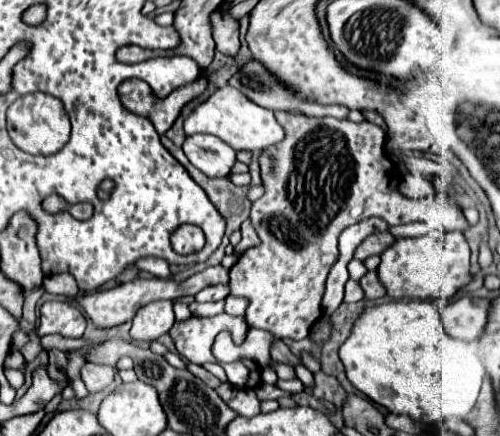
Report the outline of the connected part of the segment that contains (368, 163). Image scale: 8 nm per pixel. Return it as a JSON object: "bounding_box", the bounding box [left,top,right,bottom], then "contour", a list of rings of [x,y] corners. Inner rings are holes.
{"bounding_box":[229,112,435,340],"contour":[[[275,112],[277,122],[285,130],[285,138],[279,144],[265,148],[259,156],[261,180],[265,194],[251,206],[251,226],[255,228],[261,244],[249,248],[239,262],[229,270],[229,288],[233,296],[249,298],[249,326],[271,332],[277,338],[303,340],[309,336],[311,326],[323,316],[321,298],[325,292],[325,280],[331,266],[339,258],[337,238],[339,234],[361,220],[377,216],[389,226],[407,222],[425,222],[433,208],[435,198],[407,198],[399,192],[401,178],[395,178],[395,166],[385,152],[385,132],[371,122],[349,122],[337,118],[309,118],[293,112]],[[297,164],[297,194],[291,198],[289,180]]]}

